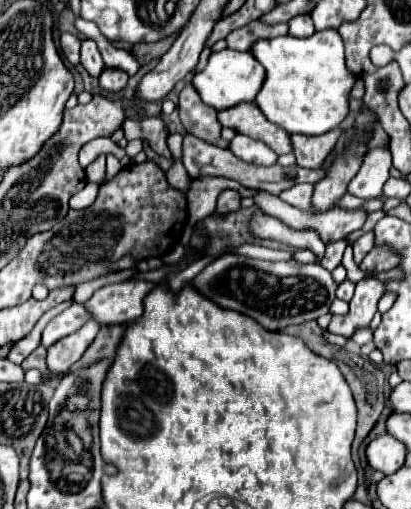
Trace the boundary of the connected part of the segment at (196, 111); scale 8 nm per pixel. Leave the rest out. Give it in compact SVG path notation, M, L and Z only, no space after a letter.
M187 83L183 91L179 93L177 109L179 109L179 117L187 133L201 137L203 141L213 143L217 147L223 147L223 149L229 147L229 141L221 137L221 125L217 121L217 111L199 99L191 83Z

